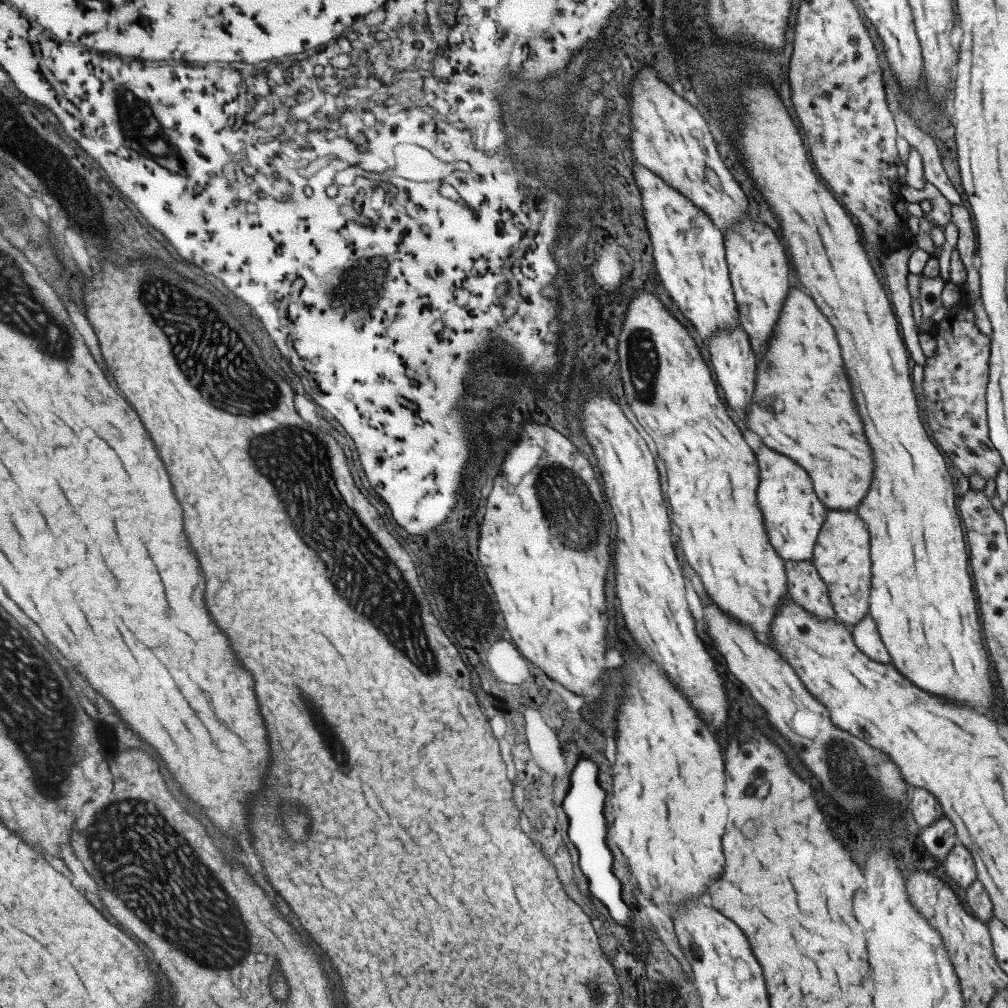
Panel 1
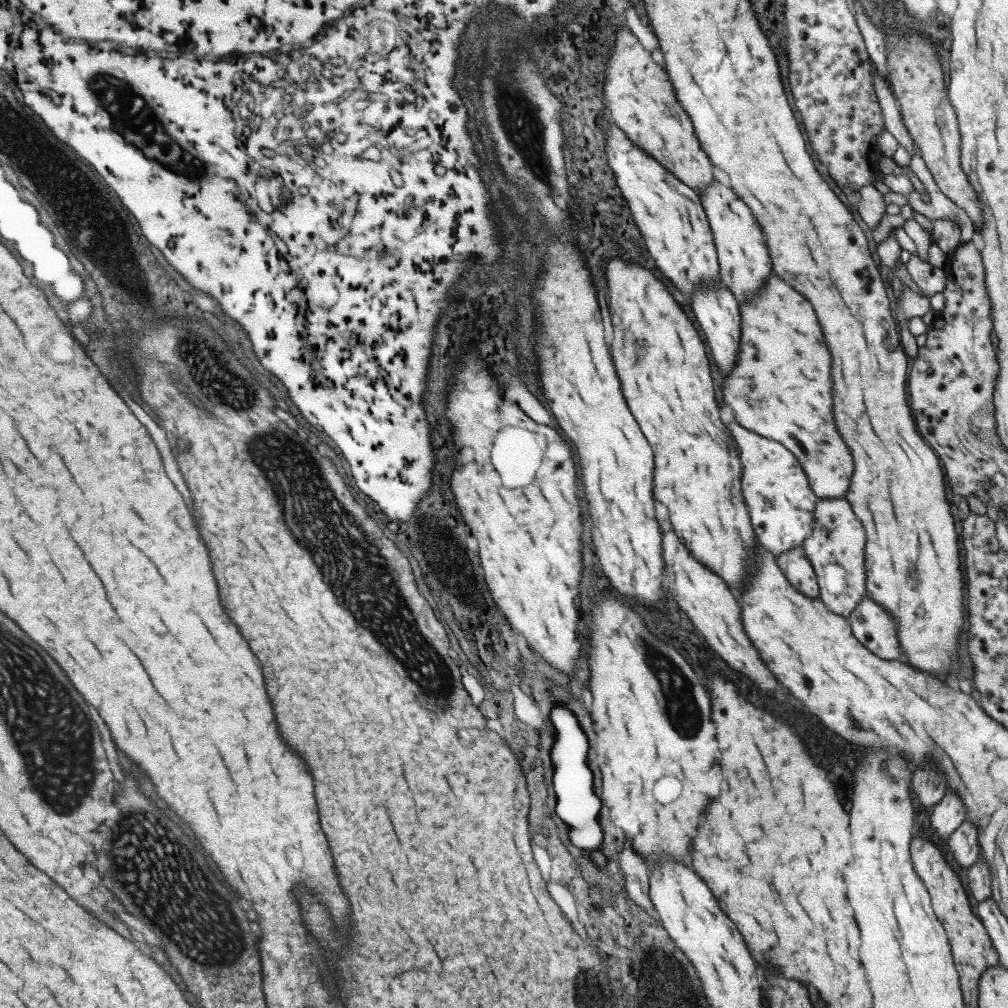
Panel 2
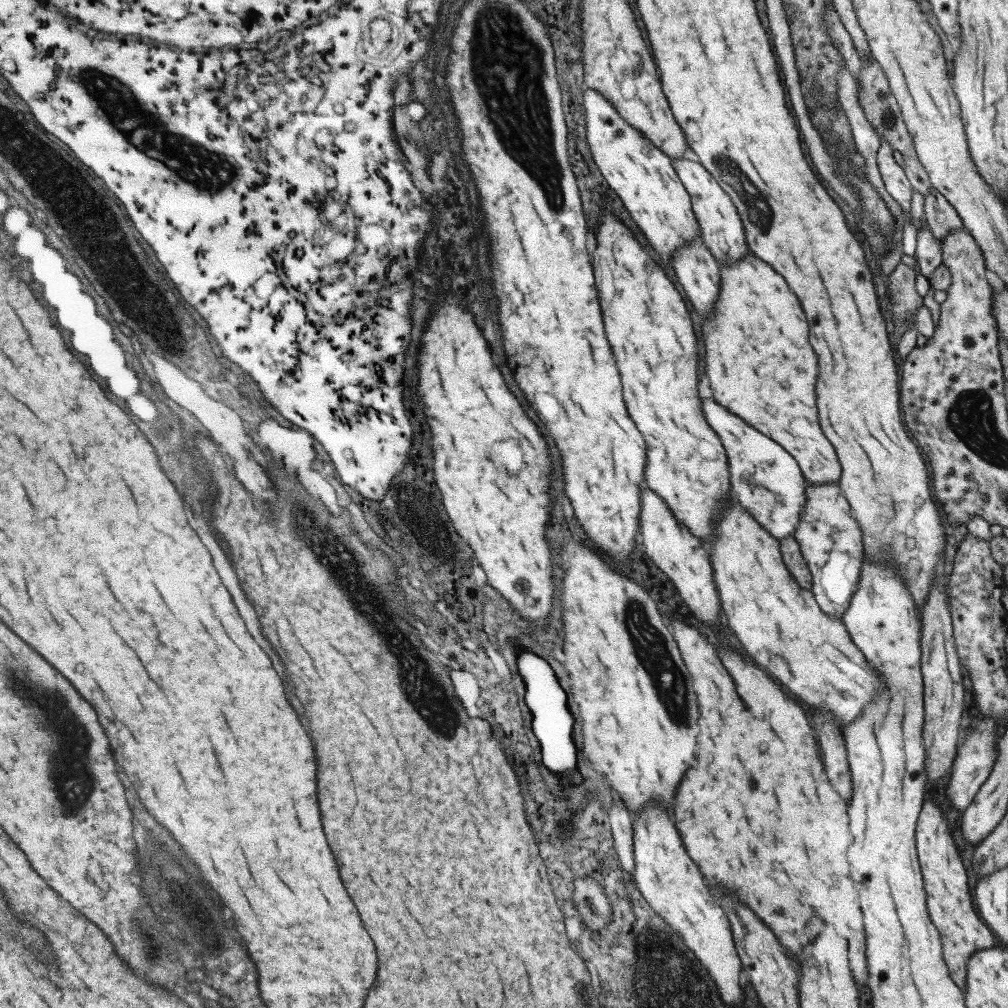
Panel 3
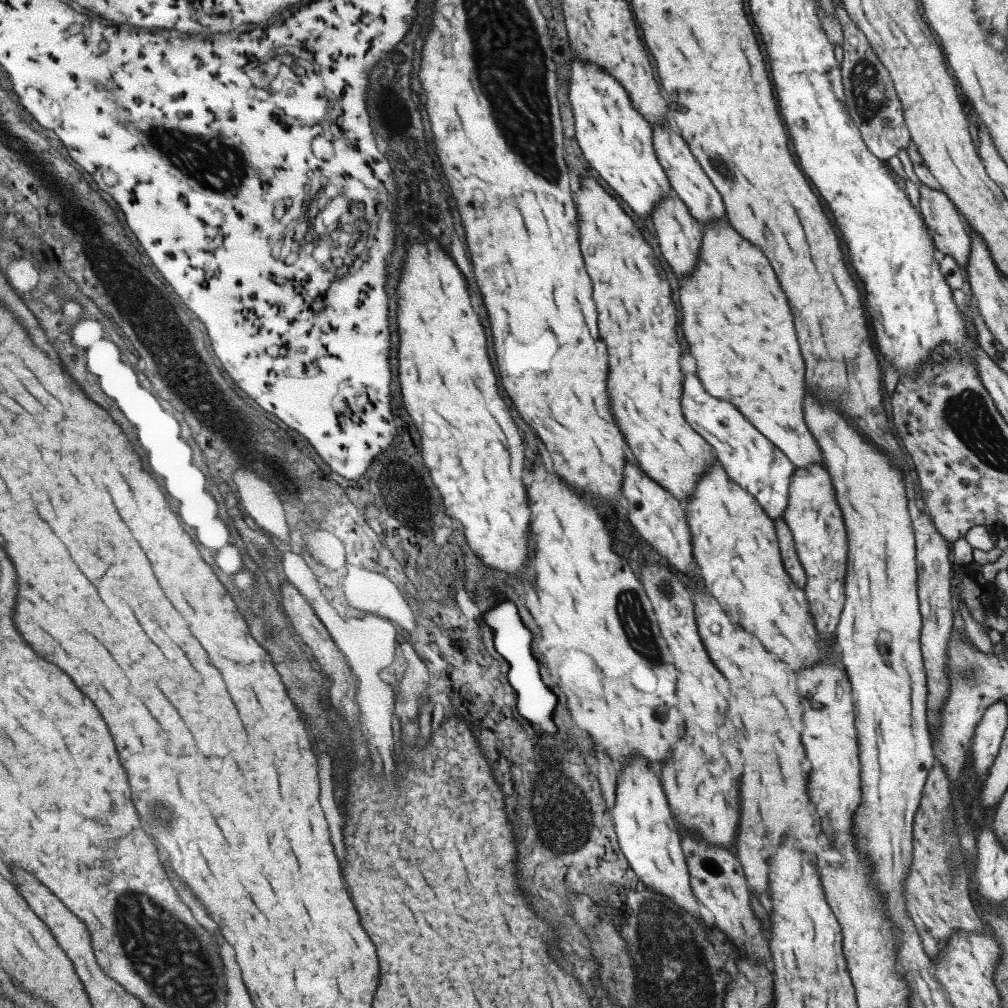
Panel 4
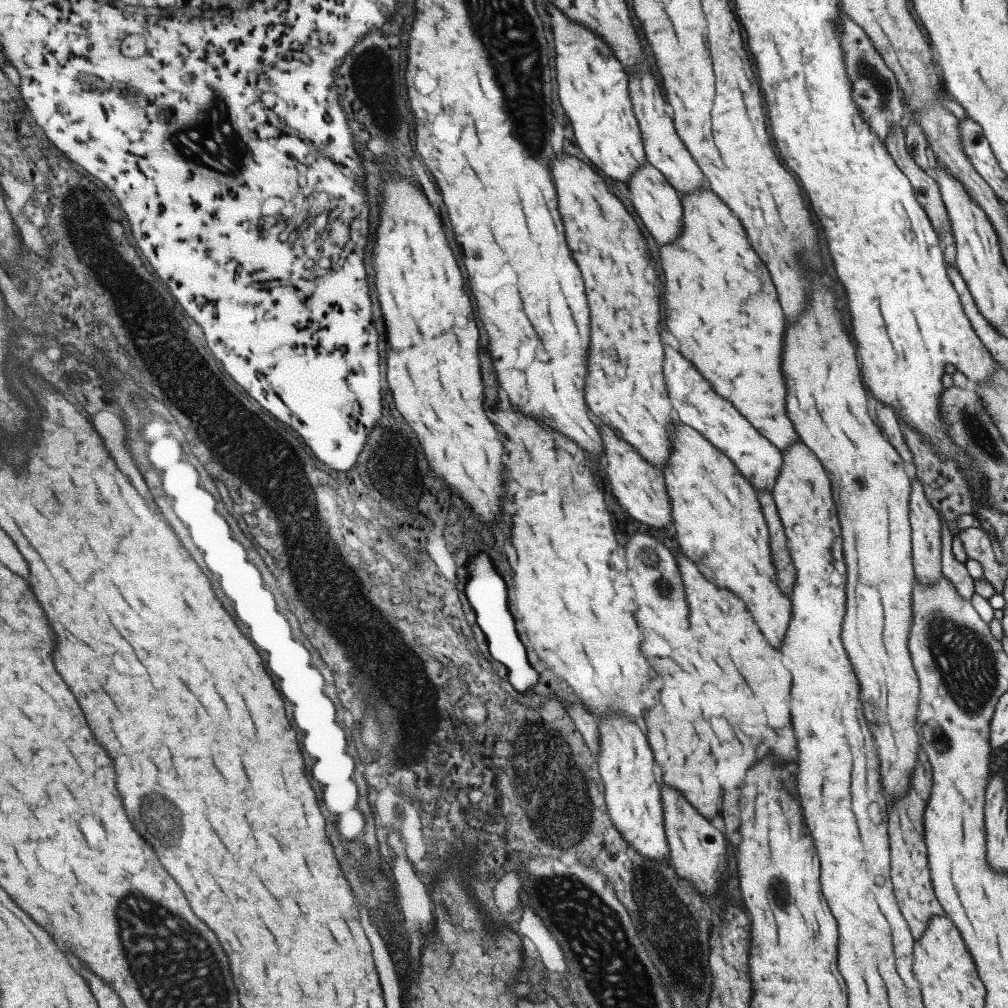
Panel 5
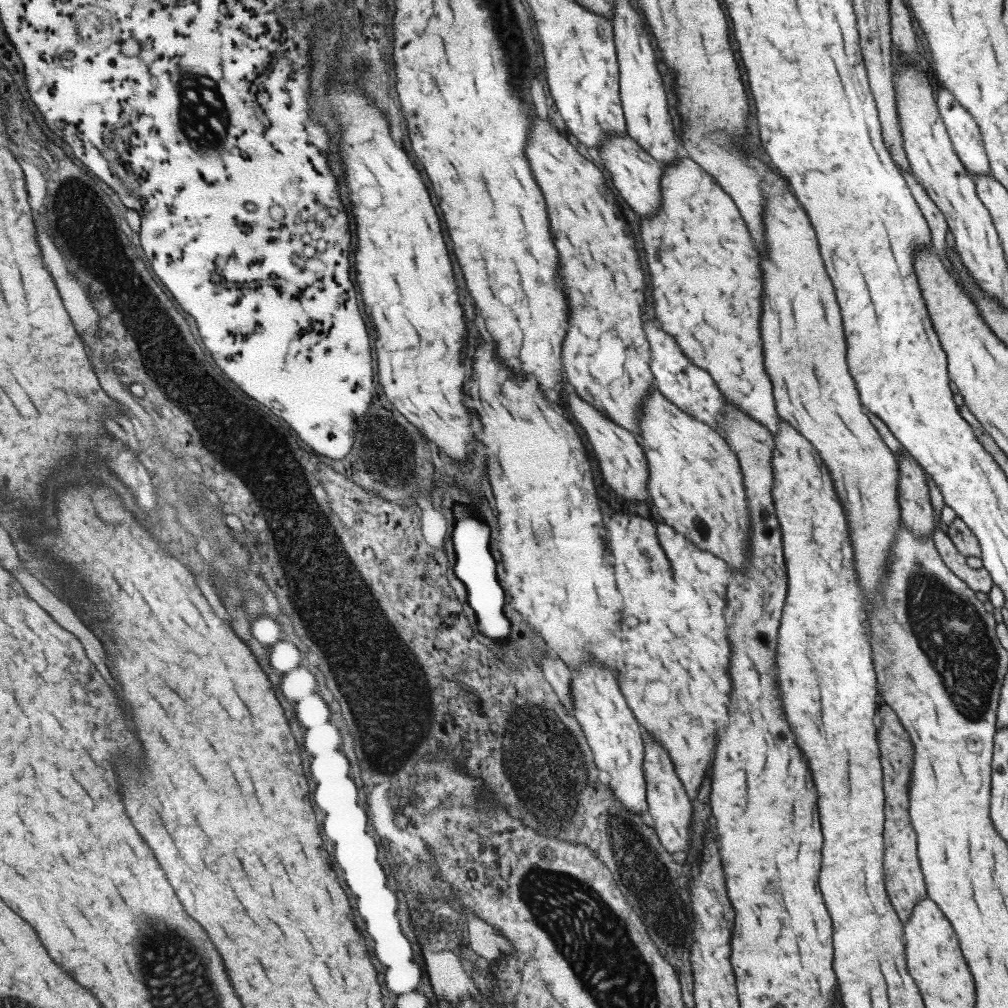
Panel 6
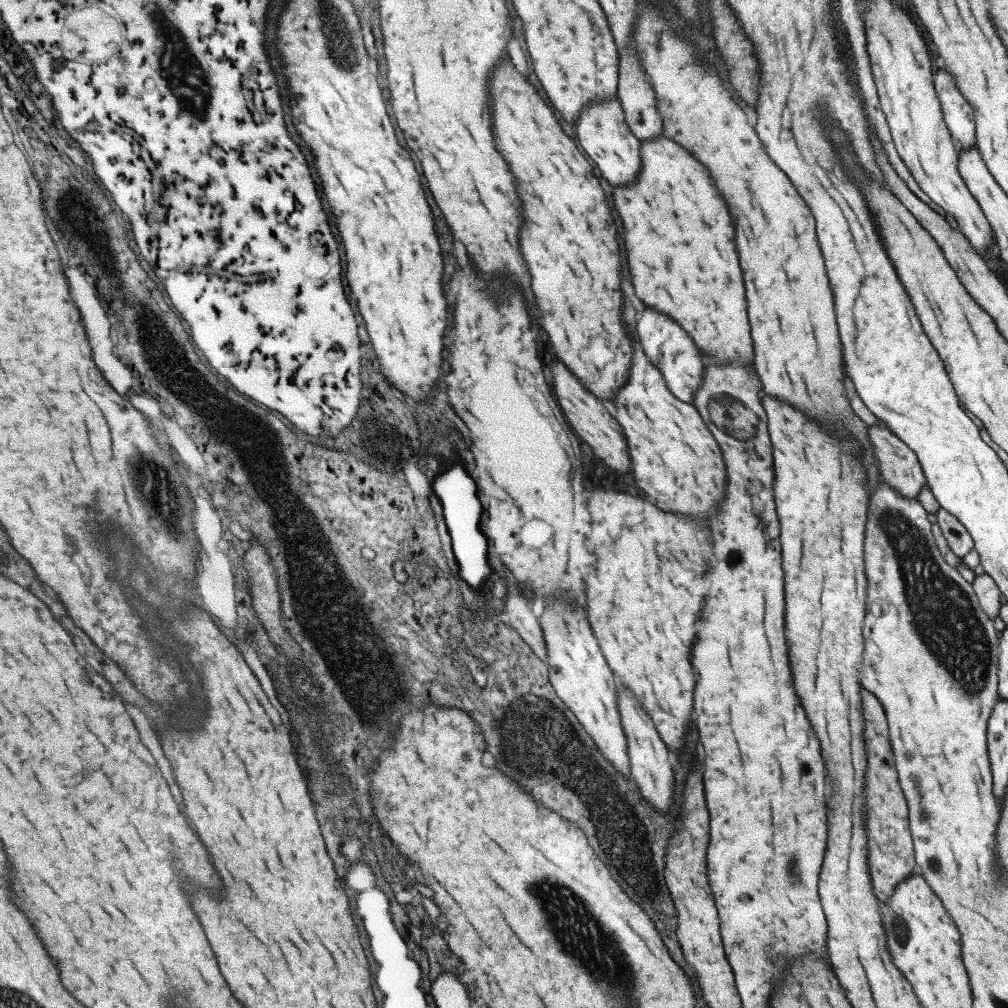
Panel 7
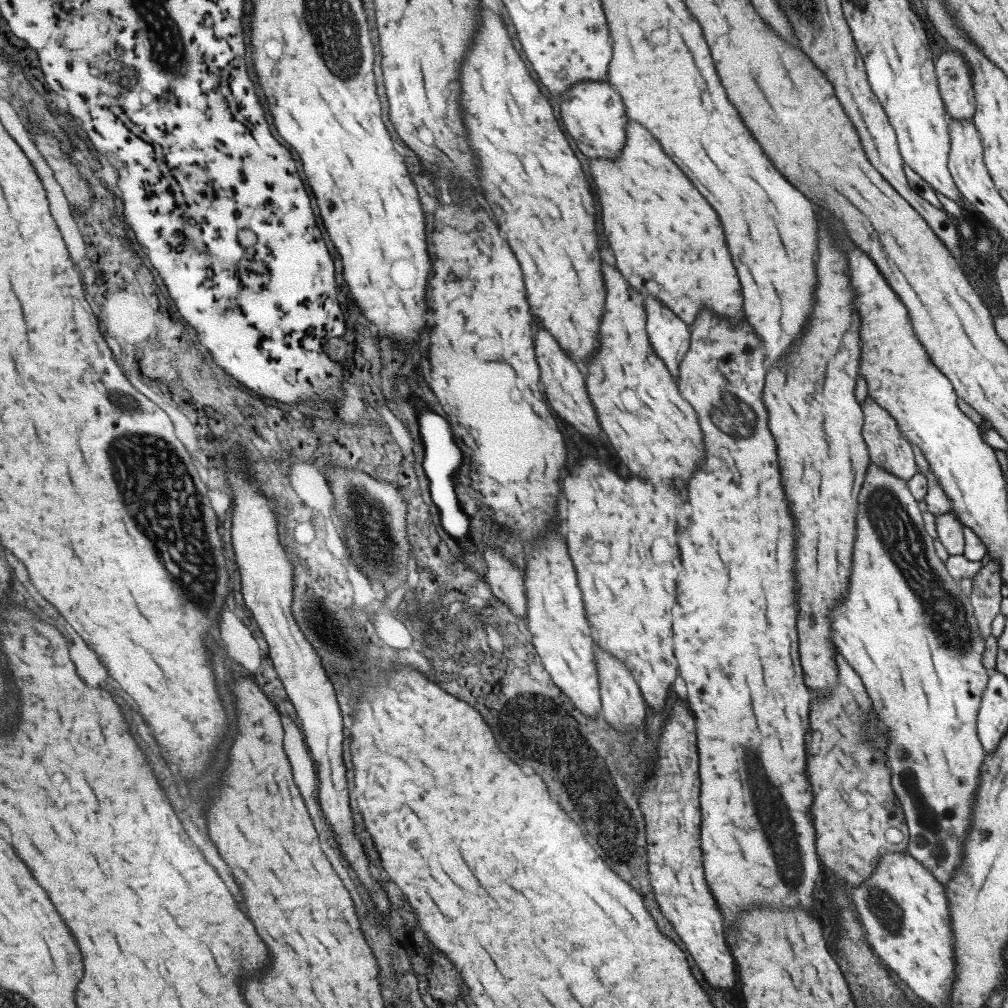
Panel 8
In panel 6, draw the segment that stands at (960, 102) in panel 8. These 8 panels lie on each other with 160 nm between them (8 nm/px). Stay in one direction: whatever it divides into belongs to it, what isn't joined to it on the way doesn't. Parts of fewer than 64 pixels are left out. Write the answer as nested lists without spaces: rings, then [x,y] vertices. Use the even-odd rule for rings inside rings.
[[[943,86],[937,90],[936,105],[953,150],[967,173],[990,176],[982,138],[973,117]]]

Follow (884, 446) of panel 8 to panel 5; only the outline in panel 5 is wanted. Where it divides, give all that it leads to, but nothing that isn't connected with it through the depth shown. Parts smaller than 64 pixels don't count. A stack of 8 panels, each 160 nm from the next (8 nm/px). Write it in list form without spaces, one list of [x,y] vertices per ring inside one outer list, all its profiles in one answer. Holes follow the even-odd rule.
[[[910,475],[908,521],[912,569],[917,581],[924,585],[932,585],[942,575],[940,571],[941,525],[939,525],[936,510],[929,504],[928,498],[925,498],[925,495],[921,481],[917,477]]]

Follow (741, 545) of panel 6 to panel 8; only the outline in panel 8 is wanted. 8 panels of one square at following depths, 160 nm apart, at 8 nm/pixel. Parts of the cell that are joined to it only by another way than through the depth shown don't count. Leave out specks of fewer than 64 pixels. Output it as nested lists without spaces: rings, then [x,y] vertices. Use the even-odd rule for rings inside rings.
[[[601,262],[600,270],[605,289],[605,306],[598,322],[597,348],[584,366],[580,367],[584,375],[584,387],[593,405],[598,425],[633,476],[645,478],[653,484],[669,478],[679,478],[681,482],[685,482],[703,458],[702,436],[695,411],[684,398],[681,398],[675,379],[651,348],[645,330],[643,296],[635,292],[613,266]]]

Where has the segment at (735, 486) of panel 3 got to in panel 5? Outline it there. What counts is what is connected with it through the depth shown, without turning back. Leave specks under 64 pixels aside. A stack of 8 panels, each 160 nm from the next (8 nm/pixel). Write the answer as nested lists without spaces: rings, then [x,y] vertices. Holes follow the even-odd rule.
[[[669,344],[662,345],[664,355],[661,374],[675,418],[696,430],[706,441],[727,456],[751,483],[755,492],[763,489],[770,492],[781,468],[780,450],[761,436],[728,400],[713,392],[711,385],[703,380],[694,364],[683,358],[681,353],[671,348]]]

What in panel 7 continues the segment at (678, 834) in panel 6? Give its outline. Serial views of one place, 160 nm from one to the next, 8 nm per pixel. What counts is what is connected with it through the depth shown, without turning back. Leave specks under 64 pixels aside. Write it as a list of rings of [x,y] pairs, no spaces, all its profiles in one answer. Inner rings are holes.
[[[617,683],[615,704],[619,713],[621,731],[625,737],[626,752],[629,758],[629,770],[632,777],[632,786],[638,788],[639,796],[646,800],[655,810],[661,814],[669,814],[671,804],[673,804],[673,771],[667,762],[668,748],[660,740],[655,731],[654,723],[641,703],[633,696],[633,693],[623,685]]]

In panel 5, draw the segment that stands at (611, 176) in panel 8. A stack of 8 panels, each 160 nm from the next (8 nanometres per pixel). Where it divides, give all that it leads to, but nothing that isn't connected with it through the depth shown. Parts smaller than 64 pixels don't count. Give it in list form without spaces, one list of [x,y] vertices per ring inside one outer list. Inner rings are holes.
[[[699,187],[696,191],[685,193],[679,196],[682,208],[682,225],[677,240],[671,244],[665,244],[659,248],[659,264],[663,270],[663,320],[665,320],[665,328],[669,330],[671,336],[679,343],[679,352],[683,358],[686,358],[694,364],[694,367],[699,371],[703,380],[711,385],[713,392],[721,395],[721,398],[728,400],[741,416],[749,424],[764,436],[773,446],[776,446],[782,451],[786,446],[798,440],[797,433],[793,430],[791,421],[785,414],[785,376],[781,372],[781,348],[783,348],[783,314],[775,296],[775,288],[771,284],[771,278],[763,266],[763,262],[757,258],[753,248],[749,246],[745,231],[739,219],[729,210],[729,207],[712,191],[705,187]]]

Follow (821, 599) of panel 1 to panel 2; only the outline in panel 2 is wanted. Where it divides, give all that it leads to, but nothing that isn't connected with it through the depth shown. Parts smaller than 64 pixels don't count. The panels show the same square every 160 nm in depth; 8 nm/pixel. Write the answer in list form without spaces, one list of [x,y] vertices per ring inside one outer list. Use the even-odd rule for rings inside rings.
[[[801,546],[778,554],[776,563],[795,590],[809,598],[818,598],[815,573]]]

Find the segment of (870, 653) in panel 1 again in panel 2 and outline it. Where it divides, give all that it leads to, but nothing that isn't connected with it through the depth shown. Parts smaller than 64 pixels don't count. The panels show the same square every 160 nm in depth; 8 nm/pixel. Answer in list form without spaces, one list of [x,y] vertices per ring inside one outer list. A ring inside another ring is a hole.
[[[867,594],[854,606],[846,621],[852,635],[869,652],[885,660],[901,660],[894,618]]]

